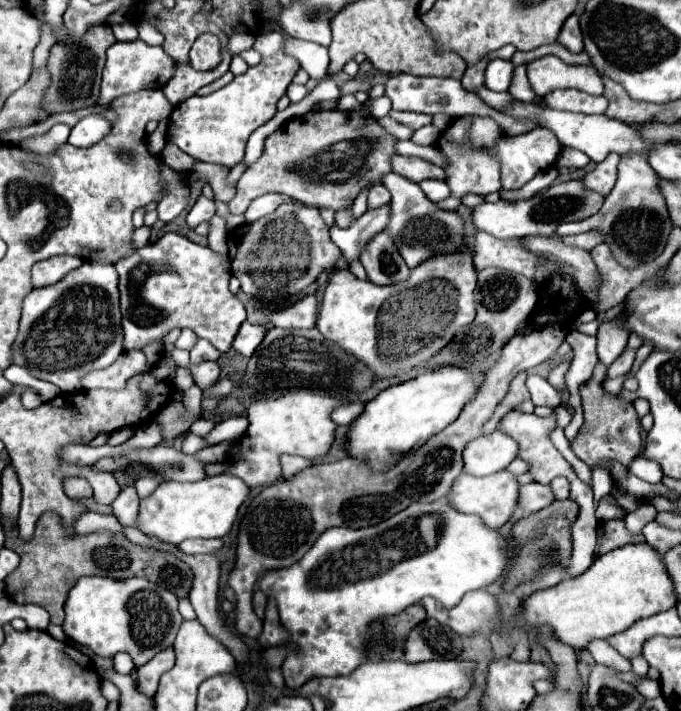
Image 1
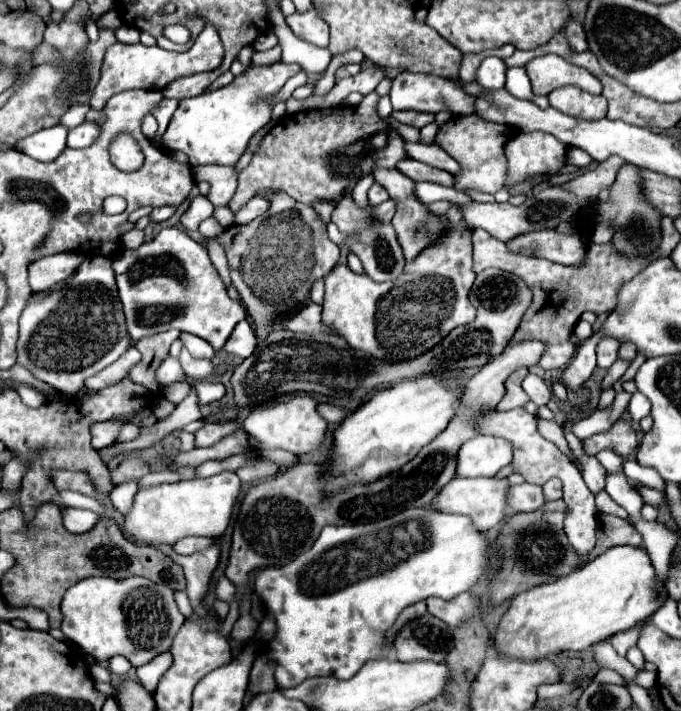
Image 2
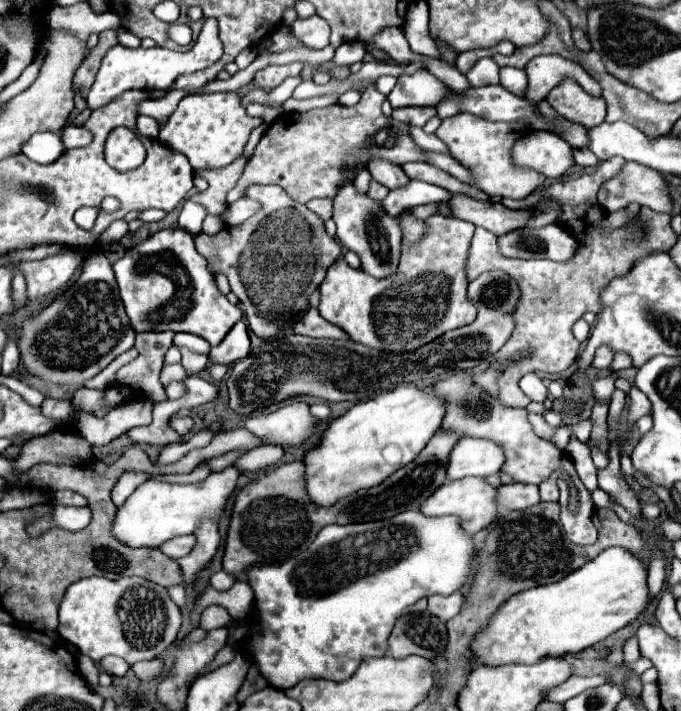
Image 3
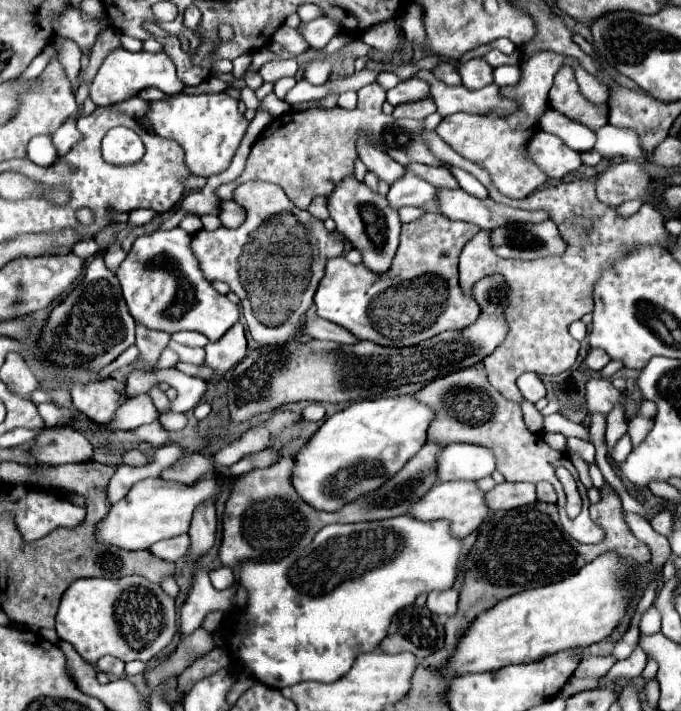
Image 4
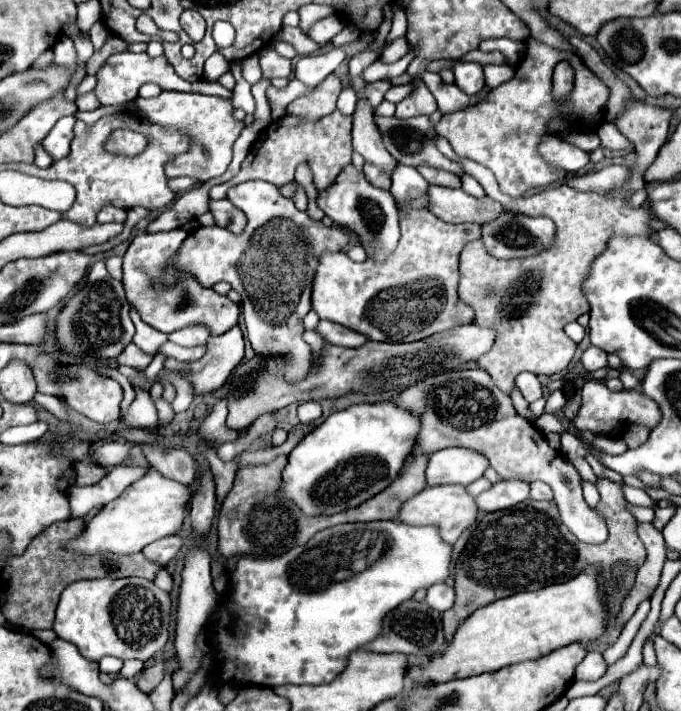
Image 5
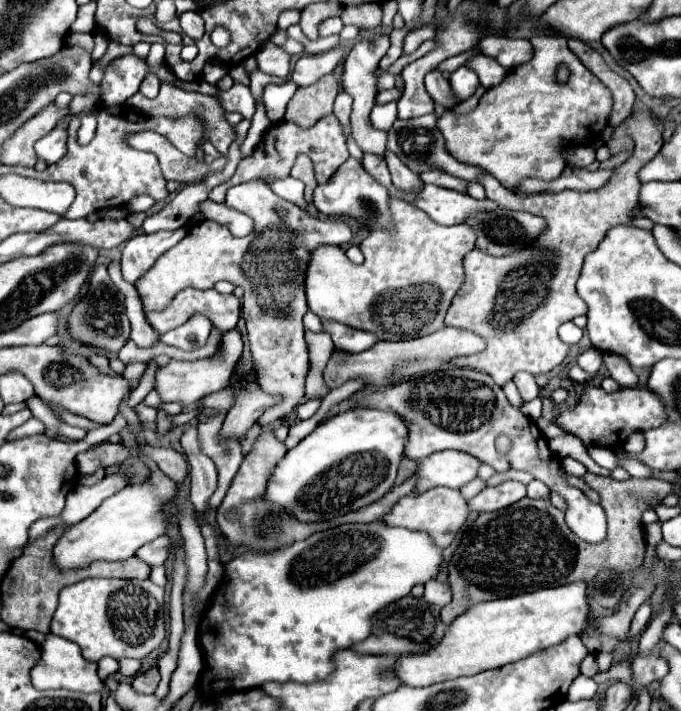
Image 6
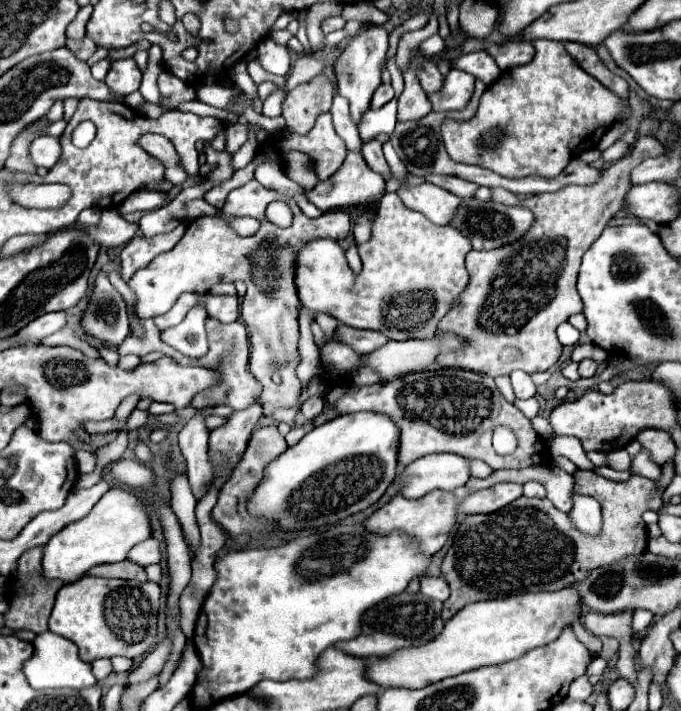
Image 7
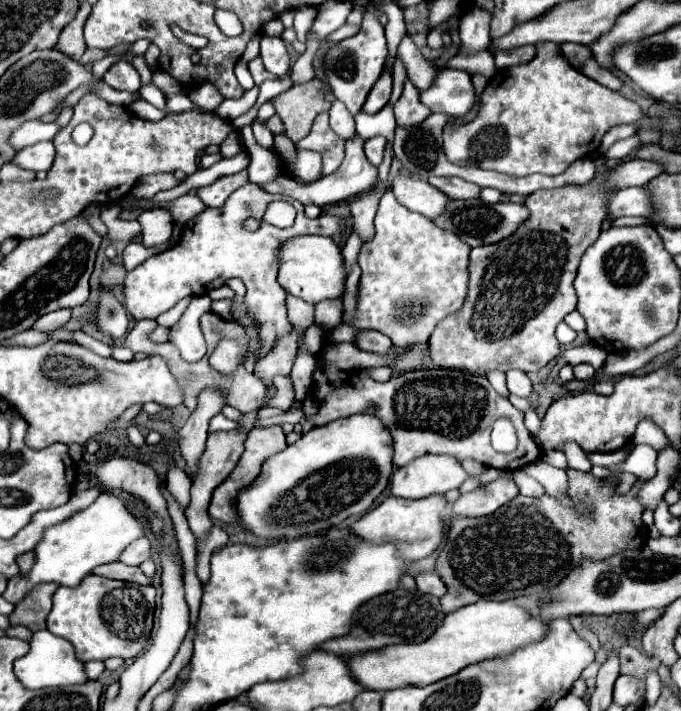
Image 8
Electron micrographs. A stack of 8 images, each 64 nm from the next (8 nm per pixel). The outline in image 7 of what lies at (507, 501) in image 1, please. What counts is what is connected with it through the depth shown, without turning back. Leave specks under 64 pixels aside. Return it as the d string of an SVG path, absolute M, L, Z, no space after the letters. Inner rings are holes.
M432 490L418 500L410 500L398 494L364 522L364 526L368 526L370 530L380 530L380 534L390 534L392 530L416 534L416 538L424 542L424 550L428 550L428 554L436 554L448 542L450 532L456 524L458 524L458 500L452 492L446 490Z

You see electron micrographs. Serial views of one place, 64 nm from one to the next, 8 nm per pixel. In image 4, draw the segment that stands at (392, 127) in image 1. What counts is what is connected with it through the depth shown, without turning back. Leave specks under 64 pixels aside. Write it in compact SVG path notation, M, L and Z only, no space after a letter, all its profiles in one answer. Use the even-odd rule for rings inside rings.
M424 132L422 136L424 136L424 142L428 144L428 148L430 148L440 160L444 160L444 162L448 162L448 164L454 164L454 166L458 166L458 168L474 174L474 176L488 188L490 198L504 198L500 192L496 192L496 188L492 188L490 178L488 178L488 172L484 172L484 170L480 170L480 166L476 166L476 164L460 158L436 132Z

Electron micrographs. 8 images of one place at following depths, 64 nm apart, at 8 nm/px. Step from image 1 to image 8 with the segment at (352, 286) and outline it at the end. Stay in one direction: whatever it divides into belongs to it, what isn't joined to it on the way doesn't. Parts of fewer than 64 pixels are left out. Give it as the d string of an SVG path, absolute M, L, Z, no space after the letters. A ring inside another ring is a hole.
M386 190L374 218L376 236L360 248L362 278L356 314L348 322L358 330L378 330L398 346L428 342L436 324L460 310L468 292L470 246L422 214L404 208ZM300 236L288 246L280 248L280 284L296 298L308 304L320 304L324 300L342 300L346 292L346 264L340 246L326 236Z

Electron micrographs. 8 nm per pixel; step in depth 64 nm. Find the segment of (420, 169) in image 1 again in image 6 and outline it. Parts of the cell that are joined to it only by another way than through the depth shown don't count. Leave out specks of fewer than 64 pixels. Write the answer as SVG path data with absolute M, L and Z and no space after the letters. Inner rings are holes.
M440 170L422 172L420 178L424 184L436 184L436 186L444 186L444 188L452 188L452 190L464 190L464 192L466 192L466 184L468 184L468 182L464 182L456 176L450 176L446 172L440 172Z

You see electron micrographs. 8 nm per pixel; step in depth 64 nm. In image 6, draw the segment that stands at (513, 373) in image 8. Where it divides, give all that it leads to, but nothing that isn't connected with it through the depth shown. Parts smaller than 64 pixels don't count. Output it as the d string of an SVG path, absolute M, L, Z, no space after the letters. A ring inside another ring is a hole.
M520 372L520 374L516 374L516 376L514 376L514 384L518 386L520 396L522 396L526 402L532 400L532 398L538 398L538 396L540 396L540 388L538 388L534 376L528 374L528 372Z

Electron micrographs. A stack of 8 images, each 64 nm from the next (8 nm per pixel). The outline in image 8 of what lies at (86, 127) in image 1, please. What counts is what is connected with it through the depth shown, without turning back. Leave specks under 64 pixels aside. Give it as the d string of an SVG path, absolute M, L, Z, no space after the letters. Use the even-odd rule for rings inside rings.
M48 140L48 142L38 142L34 146L28 146L20 152L16 152L14 162L18 166L24 166L28 170L38 172L38 170L50 170L54 156L56 156L56 148L54 148L52 140Z

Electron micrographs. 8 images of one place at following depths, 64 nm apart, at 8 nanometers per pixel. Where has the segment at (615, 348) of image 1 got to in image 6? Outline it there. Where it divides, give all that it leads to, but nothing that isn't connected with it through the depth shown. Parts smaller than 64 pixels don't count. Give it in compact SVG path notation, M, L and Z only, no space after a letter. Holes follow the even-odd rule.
M590 348L578 356L578 364L586 372L598 372L602 366L602 352L596 352Z

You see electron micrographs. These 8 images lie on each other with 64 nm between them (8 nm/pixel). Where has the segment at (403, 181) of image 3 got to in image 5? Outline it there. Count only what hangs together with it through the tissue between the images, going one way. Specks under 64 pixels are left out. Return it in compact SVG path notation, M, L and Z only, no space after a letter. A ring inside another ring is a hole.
M358 102L354 112L354 128L352 128L352 144L354 150L370 164L380 166L388 176L392 176L396 168L396 160L388 154L382 144L382 136L372 122L372 112L368 110L366 102Z

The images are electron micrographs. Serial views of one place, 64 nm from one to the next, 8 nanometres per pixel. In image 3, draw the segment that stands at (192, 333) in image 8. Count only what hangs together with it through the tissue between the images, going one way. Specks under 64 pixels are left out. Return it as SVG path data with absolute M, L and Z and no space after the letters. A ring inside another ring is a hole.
M176 334L174 336L174 344L176 346L186 346L196 354L206 354L208 356L208 352L210 352L208 342L204 342L204 338L194 336L194 334Z

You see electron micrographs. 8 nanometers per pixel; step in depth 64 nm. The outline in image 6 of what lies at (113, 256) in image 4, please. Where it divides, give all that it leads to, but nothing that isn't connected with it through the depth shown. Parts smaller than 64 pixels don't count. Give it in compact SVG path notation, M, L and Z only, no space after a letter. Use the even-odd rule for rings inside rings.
M110 262L108 272L110 272L112 282L122 290L122 294L126 294L126 310L128 310L128 318L132 324L130 340L136 342L140 348L148 348L148 346L154 346L156 342L160 342L160 334L144 318L144 310L142 310L142 302L138 298L138 290L132 288L132 284L128 284L122 278L120 262Z

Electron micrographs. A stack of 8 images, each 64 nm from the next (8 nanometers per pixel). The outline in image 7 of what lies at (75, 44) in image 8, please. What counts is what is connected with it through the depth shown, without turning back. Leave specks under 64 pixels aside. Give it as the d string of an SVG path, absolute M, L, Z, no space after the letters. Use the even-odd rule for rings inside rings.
M92 4L80 8L78 16L74 18L74 22L68 26L66 36L68 36L68 38L84 38L84 34L86 34L86 24L88 24L90 16L92 16Z

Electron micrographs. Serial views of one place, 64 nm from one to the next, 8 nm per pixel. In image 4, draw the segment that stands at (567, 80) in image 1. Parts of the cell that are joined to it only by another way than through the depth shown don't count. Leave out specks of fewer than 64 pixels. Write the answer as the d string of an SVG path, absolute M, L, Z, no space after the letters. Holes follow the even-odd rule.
M540 52L534 54L528 62L524 62L522 66L522 78L516 86L506 86L502 88L504 96L516 98L520 104L520 110L508 118L496 118L494 114L490 116L476 116L476 114L452 114L446 116L438 128L436 134L452 146L454 152L458 152L462 158L478 164L480 168L484 168L490 174L492 186L502 192L508 198L524 198L528 194L532 194L534 190L542 188L548 182L548 176L538 168L532 166L532 162L528 162L528 158L524 158L524 146L528 144L528 138L532 138L532 134L536 134L538 130L538 120L544 114L544 110L548 108L548 92L552 88L554 82L554 74L562 68L562 66L570 66L574 68L576 74L576 82L580 86L580 92L596 104L606 102L608 98L608 88L604 84L600 84L592 74L588 74L580 62L576 62L574 58L568 56L558 56L556 52Z

